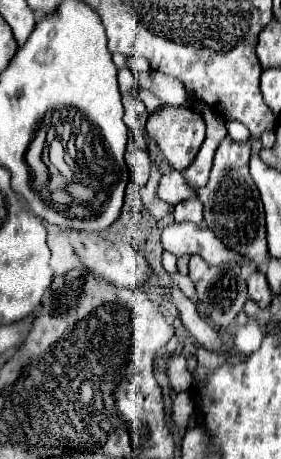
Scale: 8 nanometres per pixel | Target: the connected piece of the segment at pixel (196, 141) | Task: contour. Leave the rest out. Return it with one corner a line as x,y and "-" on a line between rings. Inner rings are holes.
163,106
163,108
155,110
153,114
149,114
147,134
151,136
151,140
155,140
155,144
159,146
159,150
165,154
165,158
169,160
169,164
175,170
185,170
193,162
193,158
197,156
197,152
205,140
205,122
203,122
201,114
197,114
191,108

